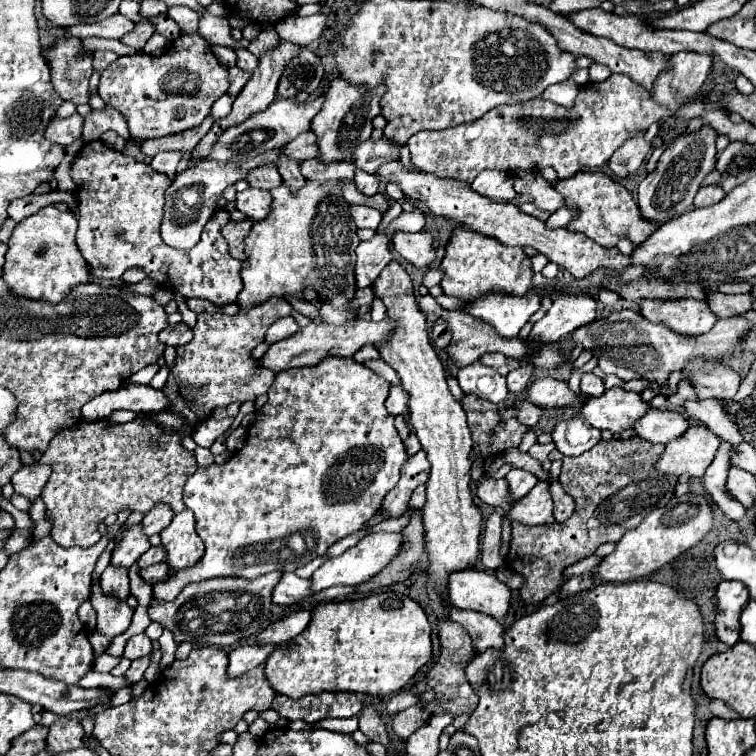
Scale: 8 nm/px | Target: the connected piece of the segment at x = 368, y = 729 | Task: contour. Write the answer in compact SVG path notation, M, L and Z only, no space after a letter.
M365 708L359 718L359 730L373 742L381 742L383 746L389 744L389 732L381 720L381 716L373 708Z

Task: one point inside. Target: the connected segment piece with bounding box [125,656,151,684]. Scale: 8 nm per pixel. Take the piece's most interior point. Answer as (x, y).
(138, 668)

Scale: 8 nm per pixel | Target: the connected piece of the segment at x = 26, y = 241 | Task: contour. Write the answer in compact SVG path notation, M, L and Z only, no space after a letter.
M49 204L33 216L21 220L9 238L9 250L5 254L3 280L15 296L41 302L61 302L69 290L87 282L87 262L75 244L77 220L67 210L61 212L55 204Z

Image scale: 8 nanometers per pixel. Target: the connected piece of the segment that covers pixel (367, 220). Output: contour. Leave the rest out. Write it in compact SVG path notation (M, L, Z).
M349 206L351 218L355 220L357 228L373 228L377 230L377 226L381 224L381 212L375 208L367 208L367 206Z

